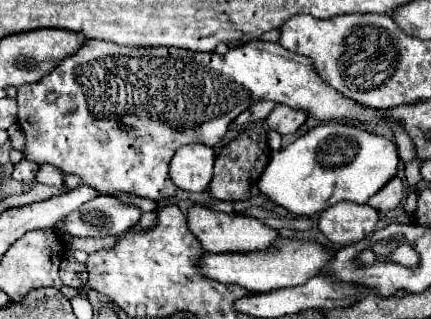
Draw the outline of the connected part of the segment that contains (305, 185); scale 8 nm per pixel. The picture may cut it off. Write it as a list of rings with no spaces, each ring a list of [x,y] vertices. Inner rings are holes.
[[[331,121],[309,129],[283,151],[275,151],[257,185],[271,201],[287,211],[295,215],[315,215],[339,201],[367,203],[371,195],[397,175],[397,167],[399,153],[395,141],[355,125]],[[349,141],[357,145],[355,155],[351,155]]]

